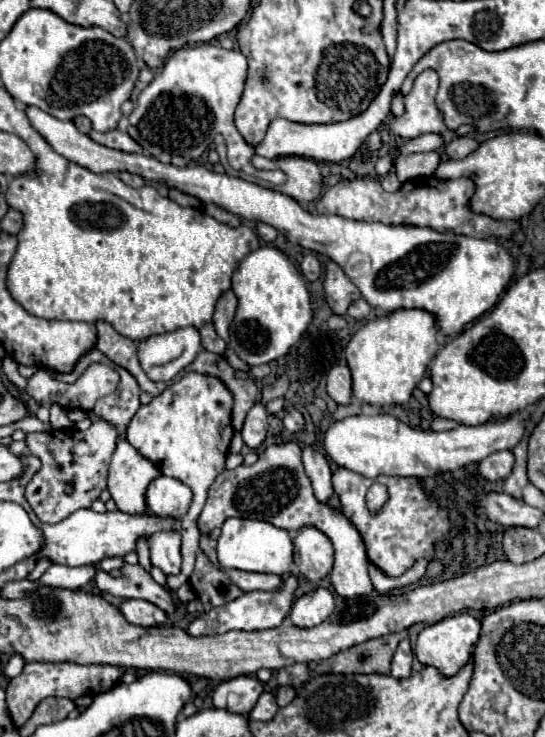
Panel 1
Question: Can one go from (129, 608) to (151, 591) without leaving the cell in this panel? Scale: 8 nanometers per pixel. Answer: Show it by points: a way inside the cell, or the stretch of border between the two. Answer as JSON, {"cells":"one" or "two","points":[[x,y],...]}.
{"cells":"two","points":[[124,599],[147,600],[147,602],[151,602],[151,604],[155,604],[155,606],[164,610],[170,617]]}

